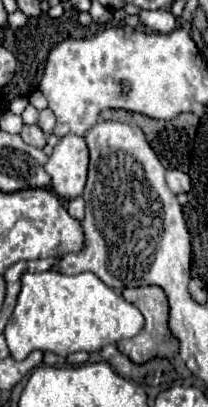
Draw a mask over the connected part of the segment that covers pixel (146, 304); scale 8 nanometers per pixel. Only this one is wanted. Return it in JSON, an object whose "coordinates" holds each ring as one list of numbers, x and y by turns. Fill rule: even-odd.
{"coordinates":[[140,286,140,288,126,288,122,292,124,300,134,304,142,316,146,318,146,324,142,328,142,332,130,340,120,340,118,342,118,348,122,354,126,354,132,362,136,364,142,364,142,362,148,362,156,356,166,356,170,358,176,350,178,350,178,342,176,338,170,336,170,330,168,330,168,300,166,300,166,294,160,286],[172,338,172,340,170,340]]}

